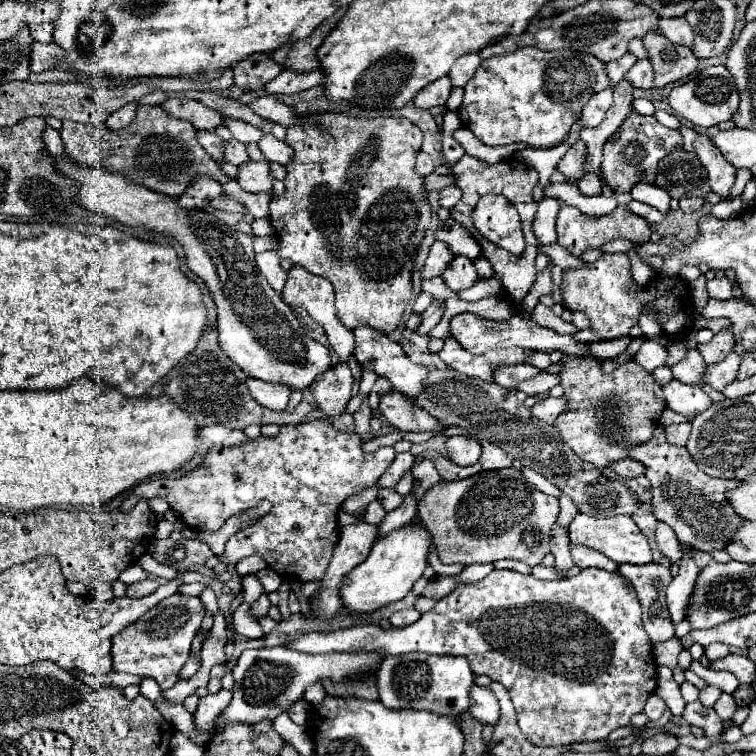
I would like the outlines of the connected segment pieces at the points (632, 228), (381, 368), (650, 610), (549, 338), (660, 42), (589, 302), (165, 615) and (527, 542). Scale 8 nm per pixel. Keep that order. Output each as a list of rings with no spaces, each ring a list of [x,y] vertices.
[[[562,205],[556,219],[556,233],[558,233],[558,243],[564,249],[568,249],[572,255],[580,257],[586,249],[600,249],[604,243],[612,239],[630,239],[634,243],[646,243],[650,239],[650,225],[646,219],[634,215],[630,209],[622,205],[618,205],[612,213],[602,217],[588,217],[572,205]]]
[[[360,325],[354,331],[356,335],[356,351],[354,357],[356,361],[364,367],[364,369],[372,369],[378,377],[386,377],[394,389],[410,395],[410,397],[418,397],[424,391],[424,381],[428,377],[428,369],[424,365],[412,363],[408,359],[408,355],[402,351],[402,347],[396,341],[390,341],[384,333],[372,329],[370,325]]]
[[[620,565],[618,569],[636,589],[642,603],[642,623],[652,643],[668,641],[674,637],[674,623],[666,605],[666,589],[672,581],[670,567],[646,565]]]
[[[460,313],[460,315],[452,317],[450,333],[470,353],[484,353],[488,349],[498,349],[498,347],[522,347],[522,349],[542,349],[542,351],[560,349],[562,353],[570,353],[570,355],[588,355],[590,353],[586,343],[574,343],[570,335],[558,335],[556,331],[540,327],[532,319],[524,319],[518,315],[510,317],[508,321],[490,321],[490,319],[472,315],[472,313]]]
[[[660,33],[644,35],[644,49],[654,67],[654,87],[660,89],[668,83],[676,83],[696,71],[698,59],[692,49],[670,43]]]
[[[624,253],[602,255],[598,261],[580,269],[566,269],[562,275],[562,301],[570,311],[580,311],[590,319],[590,329],[600,341],[630,337],[630,329],[638,325],[638,317],[644,313],[644,309],[654,315],[660,325],[664,325],[664,333],[668,337],[680,337],[684,331],[688,331],[696,315],[690,285],[682,277],[658,275],[652,283],[640,287],[632,279],[630,259]]]
[[[178,593],[166,597],[156,607],[146,611],[136,623],[128,625],[112,637],[112,669],[152,677],[162,689],[170,689],[178,681],[178,671],[190,655],[190,645],[200,629],[204,611],[206,609],[200,597],[186,597]]]
[[[514,467],[500,471],[482,471],[460,481],[440,481],[432,489],[428,489],[424,499],[420,501],[420,517],[422,523],[426,523],[430,535],[434,537],[440,561],[460,563],[464,567],[472,563],[494,563],[498,559],[518,559],[528,563],[530,567],[540,565],[544,555],[550,553],[548,541],[552,525],[558,519],[558,513],[560,513],[558,499],[540,493]]]

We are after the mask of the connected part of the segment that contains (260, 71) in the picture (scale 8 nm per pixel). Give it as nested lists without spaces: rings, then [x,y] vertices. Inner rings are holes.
[[[254,55],[254,59],[244,59],[232,67],[236,87],[244,91],[260,91],[270,83],[282,67],[272,61],[270,55]]]

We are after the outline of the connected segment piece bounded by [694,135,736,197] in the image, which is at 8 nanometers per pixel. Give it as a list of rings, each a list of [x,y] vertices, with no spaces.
[[[702,135],[694,145],[696,145],[698,159],[702,161],[702,165],[708,171],[708,181],[710,181],[712,191],[720,197],[730,197],[730,189],[736,179],[736,167],[732,167],[722,157],[722,153],[714,147],[714,143],[710,141],[708,135]]]

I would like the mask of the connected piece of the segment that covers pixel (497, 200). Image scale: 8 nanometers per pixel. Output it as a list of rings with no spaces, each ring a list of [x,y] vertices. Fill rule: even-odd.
[[[486,195],[478,201],[474,213],[474,227],[478,233],[496,243],[498,247],[512,251],[512,255],[524,253],[524,235],[518,213],[510,201],[498,195]]]

